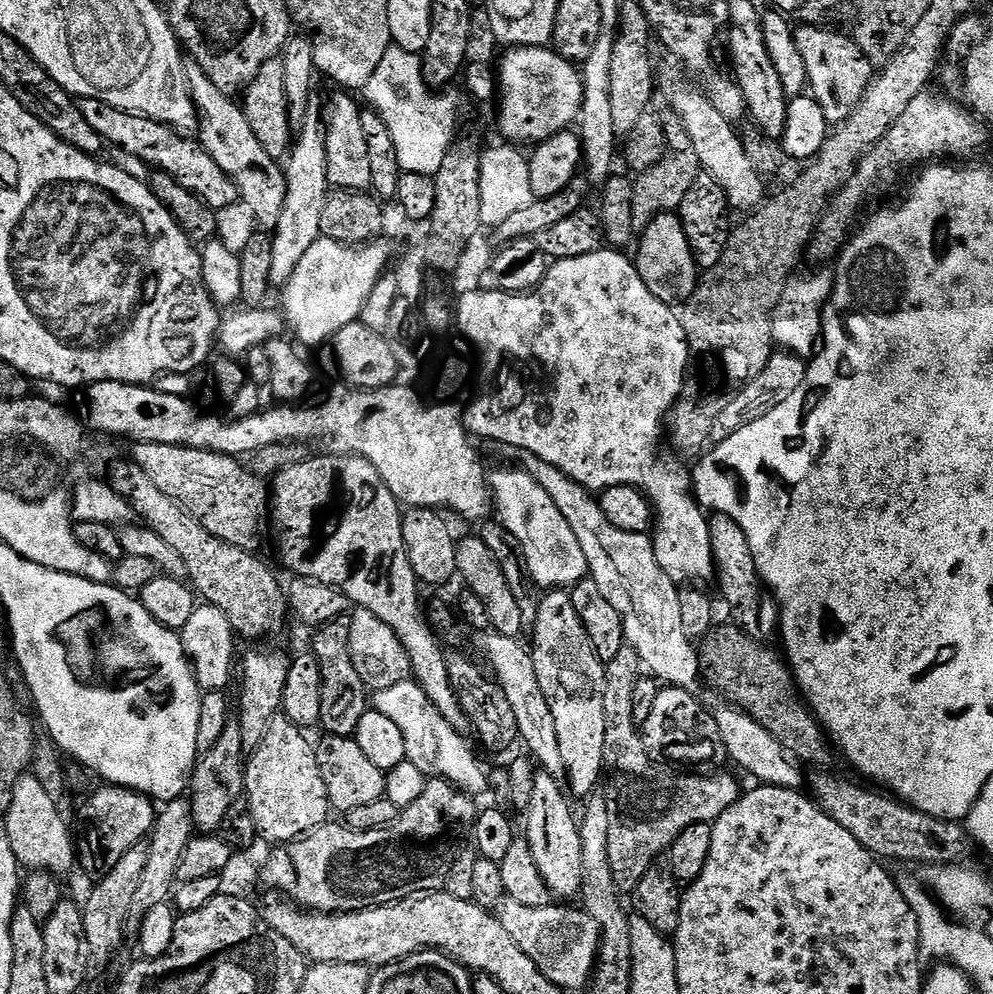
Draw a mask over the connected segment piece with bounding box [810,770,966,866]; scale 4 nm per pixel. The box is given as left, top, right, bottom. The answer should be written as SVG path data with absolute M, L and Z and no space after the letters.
M816 770L812 776L811 799L822 811L842 830L854 834L867 852L881 861L913 860L914 863L924 863L924 866L937 864L955 864L961 859L966 841L966 828L963 823L954 820L934 818L930 814L920 812L917 808L893 798L891 795L878 796L874 792L843 784L836 776L831 776L828 770Z

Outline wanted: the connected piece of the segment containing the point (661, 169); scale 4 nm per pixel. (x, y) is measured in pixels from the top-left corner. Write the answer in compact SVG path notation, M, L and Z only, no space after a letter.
M668 122L665 123L664 133L668 143L668 153L664 155L664 160L658 162L658 166L639 173L634 180L634 226L638 230L647 228L654 218L679 210L682 198L686 198L690 186L694 186L696 179L702 175L698 154L694 152L694 142L690 142L684 127L679 122Z

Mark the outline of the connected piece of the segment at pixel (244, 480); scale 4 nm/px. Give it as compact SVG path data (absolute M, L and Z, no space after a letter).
M136 444L131 459L162 490L174 498L202 527L210 530L214 538L230 542L242 550L259 553L260 523L265 523L270 508L270 488L261 477L252 473L237 457L223 456L210 450L162 446L161 444Z

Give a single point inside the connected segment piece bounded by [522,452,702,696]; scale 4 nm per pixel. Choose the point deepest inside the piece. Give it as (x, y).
(623, 564)

